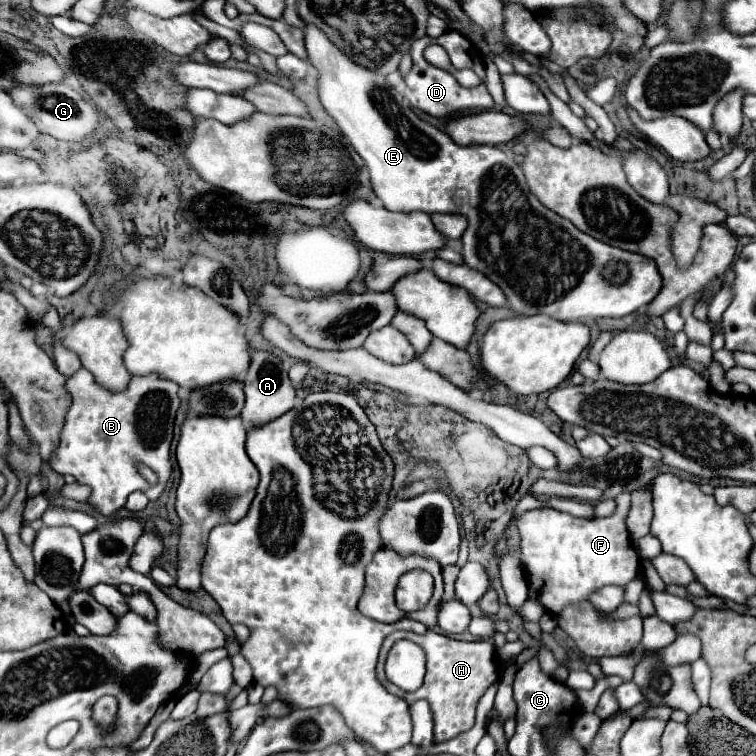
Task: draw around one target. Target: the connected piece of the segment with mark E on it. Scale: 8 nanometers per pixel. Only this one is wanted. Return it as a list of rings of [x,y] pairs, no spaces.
[[[306,23],[304,25],[304,45],[308,51],[308,63],[318,71],[318,93],[320,93],[320,101],[324,105],[324,109],[328,111],[328,115],[334,117],[334,121],[338,123],[340,131],[348,137],[350,145],[356,149],[356,153],[364,159],[368,171],[370,171],[370,181],[374,187],[374,193],[380,197],[380,201],[384,203],[386,209],[390,211],[400,211],[400,213],[412,213],[414,209],[428,209],[430,213],[462,213],[468,217],[468,229],[462,235],[462,245],[464,245],[464,261],[468,267],[482,271],[488,279],[492,279],[506,295],[510,307],[518,313],[518,315],[550,315],[558,321],[594,321],[600,317],[624,317],[630,315],[634,311],[638,311],[640,307],[646,307],[658,293],[662,287],[662,275],[656,267],[656,263],[652,263],[652,259],[638,255],[638,253],[630,253],[618,247],[612,247],[608,243],[602,243],[598,239],[592,239],[590,235],[582,233],[580,229],[576,229],[568,219],[552,213],[548,207],[544,207],[534,195],[530,195],[530,189],[526,185],[522,167],[510,159],[502,149],[498,147],[490,147],[490,145],[468,145],[468,147],[460,147],[456,145],[444,131],[432,127],[430,123],[422,121],[412,109],[410,103],[402,97],[402,93],[398,93],[394,87],[388,85],[384,75],[376,75],[376,71],[368,71],[366,67],[360,67],[356,63],[352,63],[334,43],[330,43],[330,39],[314,25],[314,23]]]

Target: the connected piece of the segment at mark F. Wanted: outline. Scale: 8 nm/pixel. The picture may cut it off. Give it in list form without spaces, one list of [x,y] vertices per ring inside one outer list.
[[[620,493],[616,501],[618,509],[610,517],[580,519],[556,509],[530,509],[514,519],[520,535],[518,551],[528,583],[528,599],[540,603],[546,613],[558,615],[566,605],[586,601],[600,587],[624,587],[640,575],[640,559],[626,529],[630,495]]]

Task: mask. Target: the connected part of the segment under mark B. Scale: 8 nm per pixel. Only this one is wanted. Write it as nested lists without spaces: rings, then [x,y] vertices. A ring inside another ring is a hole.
[[[82,367],[68,379],[66,387],[74,403],[66,415],[62,441],[50,463],[52,469],[62,475],[74,475],[78,483],[88,485],[92,489],[88,503],[106,517],[122,509],[128,495],[134,491],[144,491],[156,501],[172,475],[170,443],[174,417],[180,405],[178,385],[158,375],[142,375],[132,377],[128,389],[112,393],[100,387],[92,373]],[[136,461],[146,463],[158,473],[158,485],[148,485],[136,471]]]

